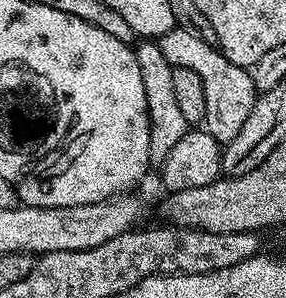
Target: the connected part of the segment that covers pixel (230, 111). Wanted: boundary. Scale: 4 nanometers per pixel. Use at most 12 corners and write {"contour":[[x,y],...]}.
{"contour":[[180,26],[157,41],[205,87],[202,125],[226,144],[257,97],[248,71]]}

